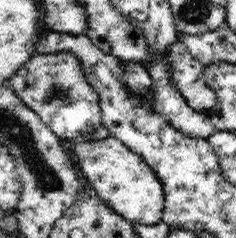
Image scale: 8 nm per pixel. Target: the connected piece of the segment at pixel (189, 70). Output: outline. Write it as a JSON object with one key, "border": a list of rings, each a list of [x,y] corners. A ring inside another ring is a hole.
{"border":[[[181,41],[171,45],[167,59],[173,68],[173,80],[186,98],[187,105],[199,113],[210,114],[216,95],[204,79],[204,65],[197,61]]]}

